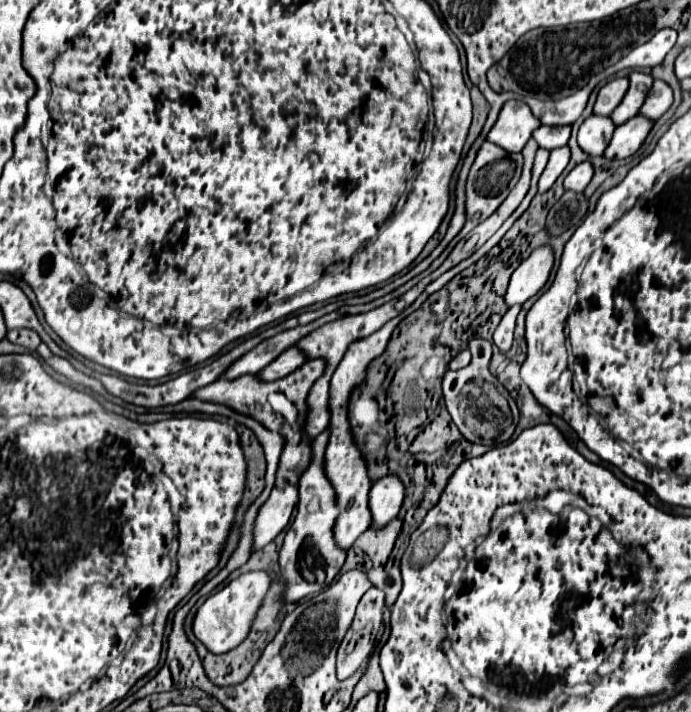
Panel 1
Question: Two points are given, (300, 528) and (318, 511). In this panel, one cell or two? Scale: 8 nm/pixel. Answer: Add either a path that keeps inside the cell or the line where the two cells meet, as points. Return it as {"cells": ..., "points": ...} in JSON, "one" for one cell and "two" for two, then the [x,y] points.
{"cells":"one","points":[[310,522]]}

